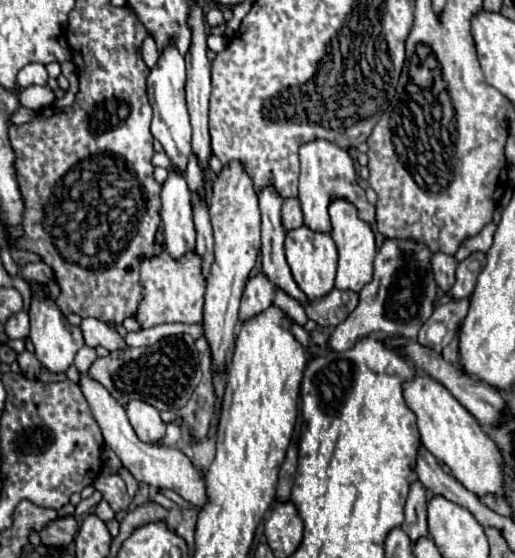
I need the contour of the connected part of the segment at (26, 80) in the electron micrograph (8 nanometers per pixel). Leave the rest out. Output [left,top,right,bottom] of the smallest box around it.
[16,64,48,90]

